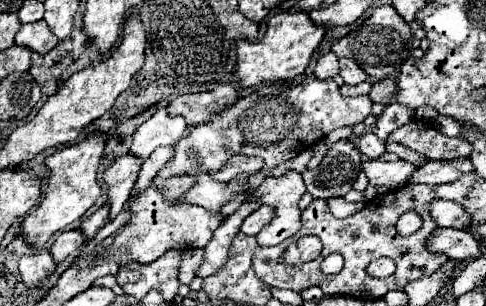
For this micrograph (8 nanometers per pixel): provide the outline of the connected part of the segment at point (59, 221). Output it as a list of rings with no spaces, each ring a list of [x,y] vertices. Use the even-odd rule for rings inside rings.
[[[93,132],[79,144],[61,148],[45,160],[47,168],[51,170],[45,198],[21,222],[23,234],[29,236],[29,244],[35,244],[35,248],[41,248],[55,232],[65,230],[73,220],[81,218],[97,202],[97,198],[101,196],[101,186],[97,182],[97,168],[99,168],[105,144],[107,144],[107,136],[103,132]]]

